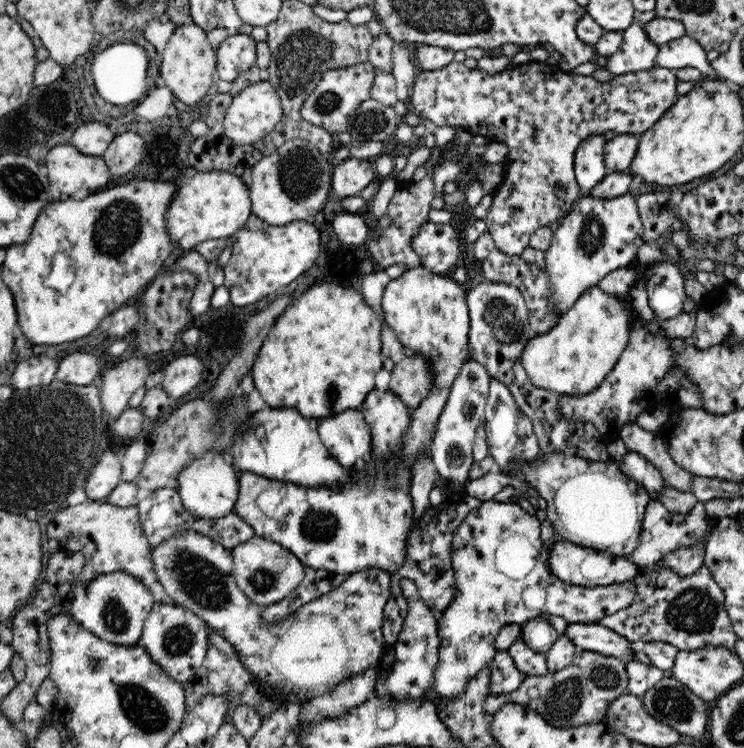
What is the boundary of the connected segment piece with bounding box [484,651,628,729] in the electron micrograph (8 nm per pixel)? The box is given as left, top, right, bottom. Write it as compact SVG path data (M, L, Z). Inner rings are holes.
M598 652L577 653L574 664L562 671L544 676L526 676L513 692L498 695L488 692L484 713L494 714L506 704L520 704L529 712L538 713L553 728L576 728L590 723L602 723L614 700L627 692L627 661L622 657L605 656Z

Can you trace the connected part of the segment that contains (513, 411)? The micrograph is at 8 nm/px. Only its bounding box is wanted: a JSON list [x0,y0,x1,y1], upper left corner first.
[484,376,543,472]

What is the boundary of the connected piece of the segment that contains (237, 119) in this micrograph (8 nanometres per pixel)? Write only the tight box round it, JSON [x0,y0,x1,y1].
[223,80,283,146]

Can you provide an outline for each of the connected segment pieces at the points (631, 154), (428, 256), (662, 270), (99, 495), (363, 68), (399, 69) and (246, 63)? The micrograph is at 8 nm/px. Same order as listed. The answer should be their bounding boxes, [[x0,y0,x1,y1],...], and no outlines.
[[605,134,639,172],[410,220,460,276],[644,262,685,319],[84,452,122,500],[300,61,374,135],[392,43,416,103],[216,35,256,82]]

